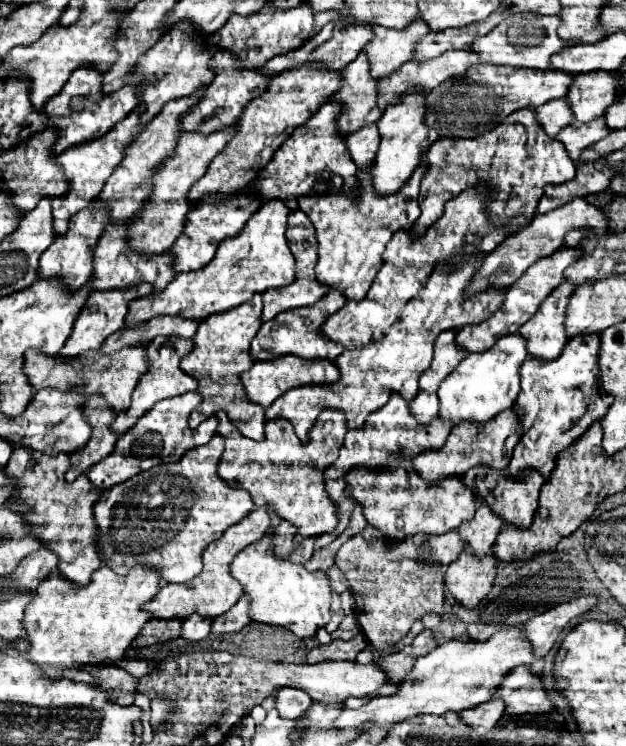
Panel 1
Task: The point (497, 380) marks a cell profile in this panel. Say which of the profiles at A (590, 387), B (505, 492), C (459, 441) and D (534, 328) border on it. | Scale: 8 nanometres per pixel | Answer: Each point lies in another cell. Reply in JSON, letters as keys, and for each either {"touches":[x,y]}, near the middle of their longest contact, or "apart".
{"A":{"touches":[519,380]},"B":"apart","C":{"touches":[484,422]},"D":{"touches":[526,342]}}

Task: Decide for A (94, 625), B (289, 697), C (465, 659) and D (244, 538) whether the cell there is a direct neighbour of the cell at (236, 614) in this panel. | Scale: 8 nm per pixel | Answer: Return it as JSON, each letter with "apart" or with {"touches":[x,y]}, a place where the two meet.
{"A":"apart","B":"apart","C":"apart","D":{"touches":[229,607]}}

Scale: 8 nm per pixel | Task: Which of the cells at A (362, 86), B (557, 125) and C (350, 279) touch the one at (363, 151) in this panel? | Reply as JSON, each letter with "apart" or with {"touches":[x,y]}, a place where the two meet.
{"A":{"touches":[361,127]},"B":"apart","C":{"touches":[365,165]}}

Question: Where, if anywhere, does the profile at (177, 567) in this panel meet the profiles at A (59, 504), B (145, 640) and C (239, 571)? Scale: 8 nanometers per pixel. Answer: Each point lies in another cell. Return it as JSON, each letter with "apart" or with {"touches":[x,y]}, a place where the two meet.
{"A":{"touches":[97,528]},"B":"apart","C":"apart"}

